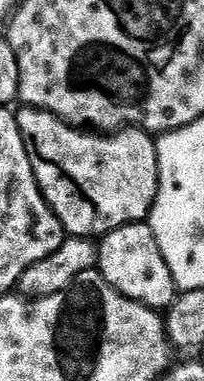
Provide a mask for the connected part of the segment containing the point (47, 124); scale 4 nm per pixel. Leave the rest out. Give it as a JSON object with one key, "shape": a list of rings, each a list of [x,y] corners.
{"shape":[[[31,108],[21,111],[16,114],[16,122],[24,137],[34,176],[44,199],[71,237],[100,240],[104,235],[112,234],[123,226],[143,223],[151,215],[160,192],[160,168],[156,142],[149,135],[143,132],[120,132],[115,136],[93,136],[91,133],[81,132],[75,126],[68,126],[52,114]]]}

